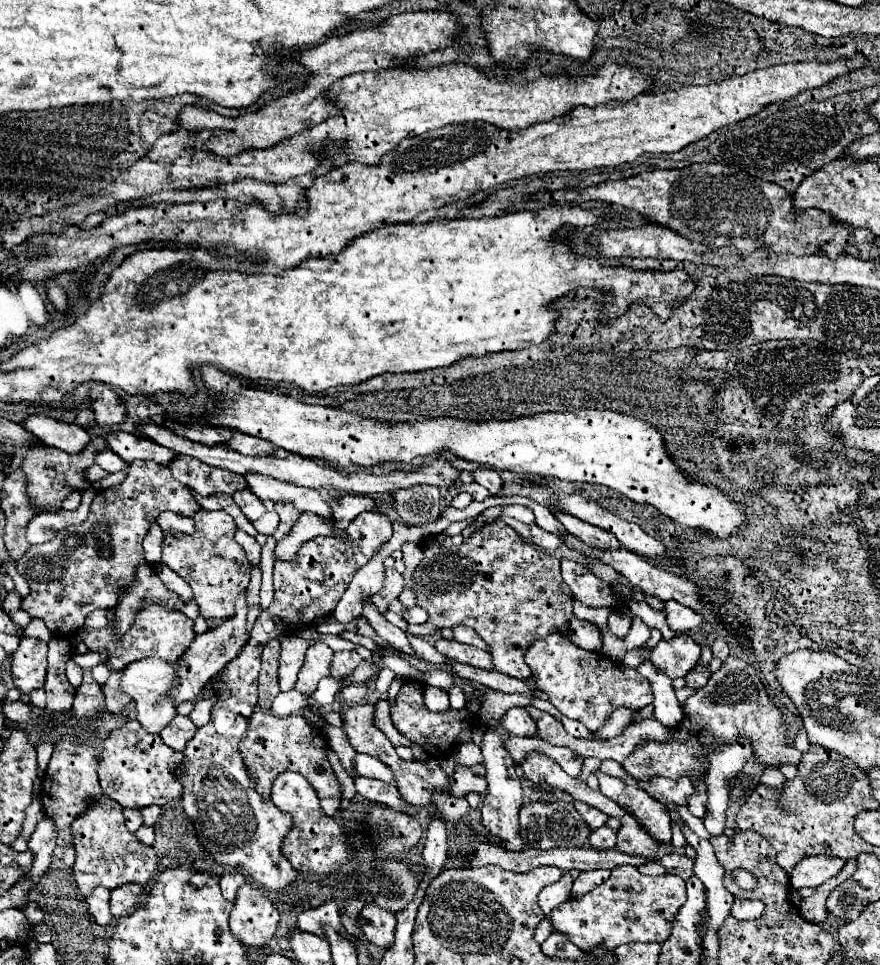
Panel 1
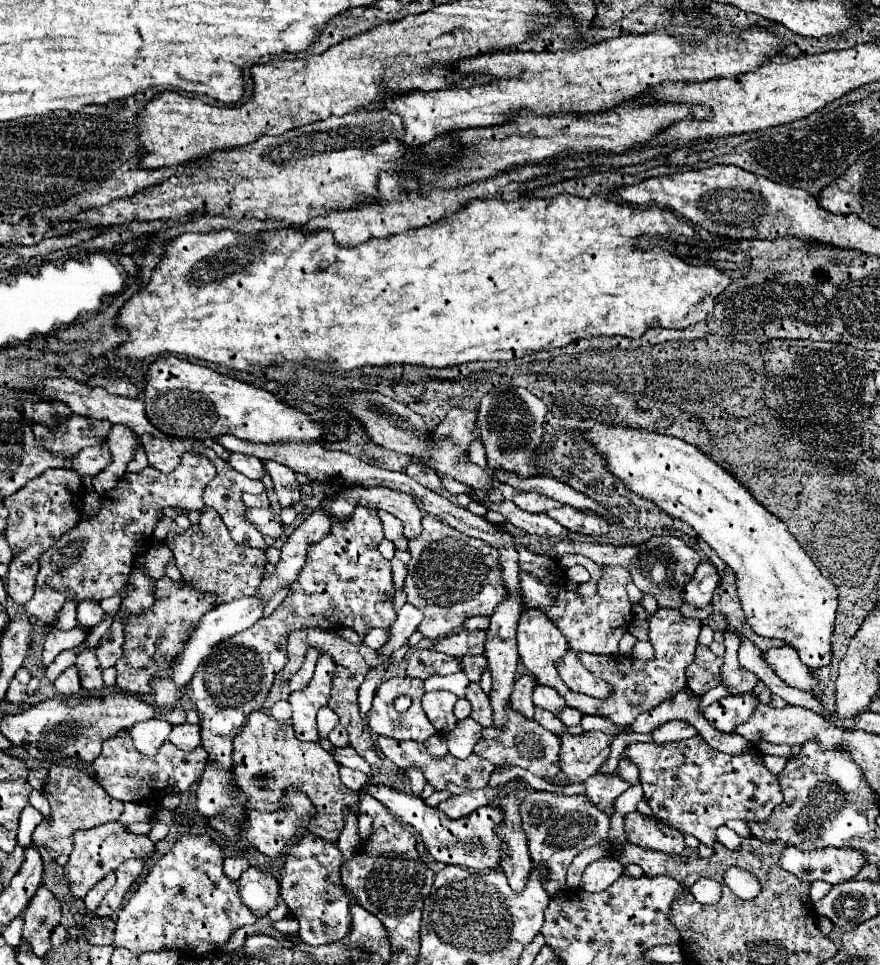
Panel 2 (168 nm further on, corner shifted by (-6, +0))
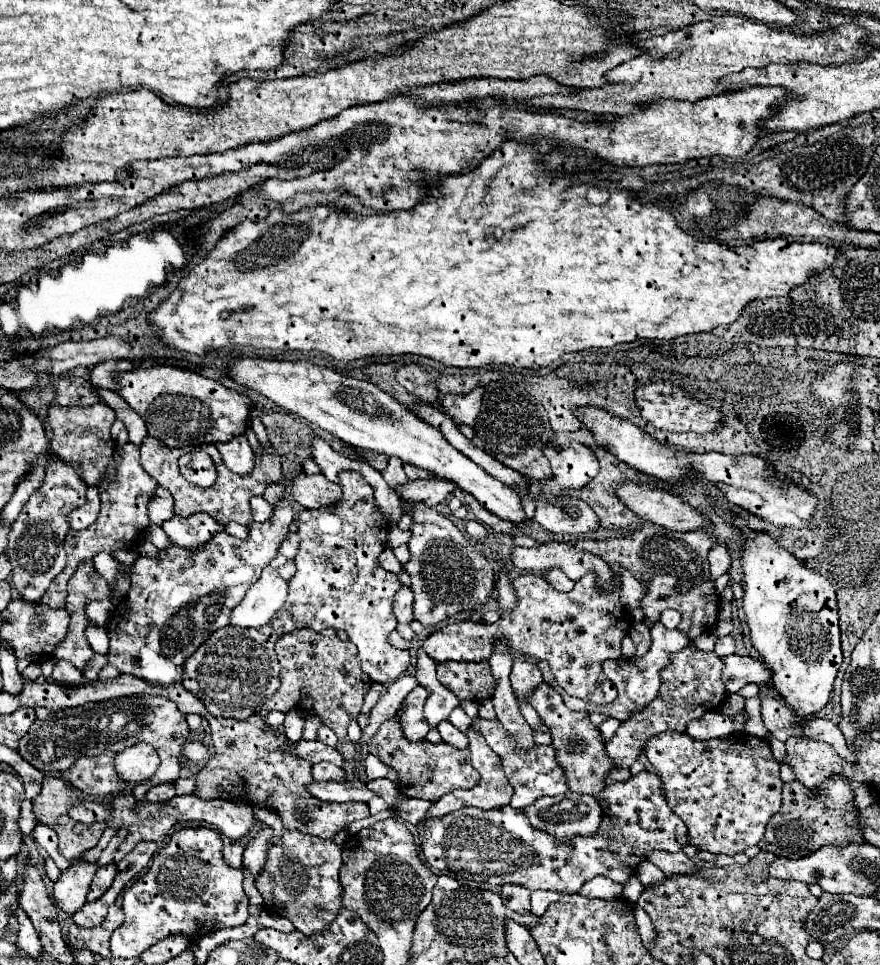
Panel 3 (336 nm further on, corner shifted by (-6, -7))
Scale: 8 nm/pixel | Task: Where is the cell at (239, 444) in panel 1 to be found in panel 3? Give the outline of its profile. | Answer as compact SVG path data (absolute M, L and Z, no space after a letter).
M280 500L274 506L274 516L268 522L250 522L248 538L240 540L226 532L216 532L212 540L202 544L200 548L192 546L176 546L170 544L166 550L158 552L158 558L138 556L132 564L130 578L132 588L126 600L120 600L106 624L110 636L110 654L108 660L114 664L122 674L134 674L150 684L170 686L182 680L182 660L198 648L212 632L230 624L232 610L240 604L246 590L258 580L264 566L278 554L278 546L288 536L288 526L292 522L292 506L288 500Z

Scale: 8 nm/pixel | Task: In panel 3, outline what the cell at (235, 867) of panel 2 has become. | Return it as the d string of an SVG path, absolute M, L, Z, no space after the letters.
M230 842L224 846L224 860L232 868L242 868L242 852L244 852L244 846L240 842Z

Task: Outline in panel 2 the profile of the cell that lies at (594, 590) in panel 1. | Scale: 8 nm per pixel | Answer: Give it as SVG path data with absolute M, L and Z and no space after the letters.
M570 567L566 573L574 583L588 583L590 581L590 573L584 567Z

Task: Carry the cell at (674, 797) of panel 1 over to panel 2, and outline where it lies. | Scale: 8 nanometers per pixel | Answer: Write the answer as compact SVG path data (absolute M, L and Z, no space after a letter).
M694 735L686 741L670 743L670 745L654 745L654 743L632 743L626 747L624 757L632 761L640 771L640 783L644 789L644 797L654 811L654 815L674 829L694 835L700 843L713 846L717 841L716 829L729 820L766 821L772 809L782 801L782 793L778 787L778 777L766 771L762 763L762 755L758 751L748 755L726 755L722 751L712 749L700 735Z

